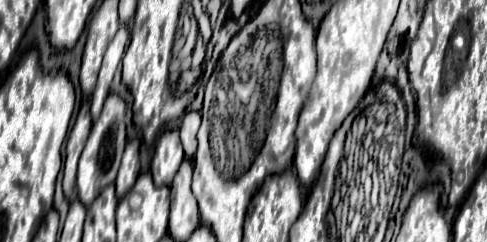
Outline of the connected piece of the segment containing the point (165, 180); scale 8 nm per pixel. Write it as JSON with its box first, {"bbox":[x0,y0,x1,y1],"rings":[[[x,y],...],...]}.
{"bbox":[150,130,184,186],"rings":[[[178,130],[164,132],[156,142],[156,150],[154,150],[152,164],[150,164],[154,184],[156,186],[170,186],[182,158],[184,158],[184,150],[180,144]]]}

